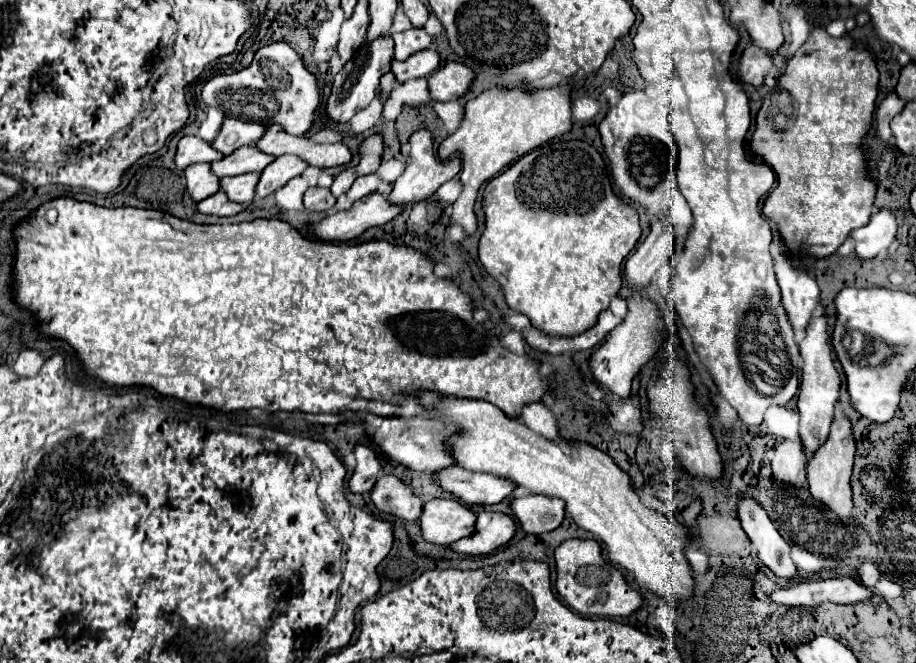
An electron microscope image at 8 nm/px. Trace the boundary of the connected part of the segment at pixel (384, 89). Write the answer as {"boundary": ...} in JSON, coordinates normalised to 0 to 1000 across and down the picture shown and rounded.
{"boundary":[[[424,107],[417,119],[415,119],[415,137],[413,137],[413,149],[417,149],[417,152],[421,152],[424,146],[426,146],[426,137],[430,134],[430,122],[432,122],[432,116],[428,113],[428,107]]]}

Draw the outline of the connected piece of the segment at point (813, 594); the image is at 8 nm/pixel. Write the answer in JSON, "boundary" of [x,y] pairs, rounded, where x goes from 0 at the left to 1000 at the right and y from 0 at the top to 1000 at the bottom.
{"boundary":[[[913,870],[902,876],[884,876],[873,879],[860,888],[845,891],[841,903],[849,913],[858,916],[895,916],[897,910],[915,910],[928,913],[943,903],[950,903],[952,891],[939,882],[930,870]]]}

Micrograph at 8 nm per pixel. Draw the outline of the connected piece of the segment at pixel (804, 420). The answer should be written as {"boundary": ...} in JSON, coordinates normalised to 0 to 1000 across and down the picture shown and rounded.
{"boundary":[[[891,475],[882,496],[880,508],[873,514],[873,535],[876,535],[876,575],[871,590],[871,620],[873,620],[873,665],[878,668],[878,683],[884,692],[891,683],[891,674],[900,668],[904,659],[906,641],[910,635],[910,611],[915,605],[917,590],[917,566],[908,544],[908,523],[902,502],[902,481],[900,475]]]}

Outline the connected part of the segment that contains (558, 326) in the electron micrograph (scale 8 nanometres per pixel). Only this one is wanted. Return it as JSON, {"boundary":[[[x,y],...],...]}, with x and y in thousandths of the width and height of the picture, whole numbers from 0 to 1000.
{"boundary":[[[638,213],[596,216],[587,225],[583,225],[581,231],[568,237],[559,252],[555,252],[550,261],[546,261],[535,276],[531,276],[528,291],[526,291],[526,315],[528,315],[528,330],[531,333],[528,333],[528,351],[522,363],[522,391],[524,391],[526,403],[531,406],[531,412],[535,418],[539,418],[539,424],[546,430],[546,436],[552,448],[552,460],[559,469],[574,475],[583,493],[592,496],[598,505],[624,508],[624,505],[631,505],[631,502],[648,493],[651,481],[653,481],[653,472],[664,466],[666,451],[675,442],[675,436],[679,430],[679,394],[692,376],[692,370],[694,370],[694,363],[701,351],[699,336],[697,336],[697,321],[688,309],[683,309],[677,297],[670,294],[666,264],[664,264],[664,255],[662,255],[662,246],[659,246],[657,234],[646,219],[642,219]]]}

